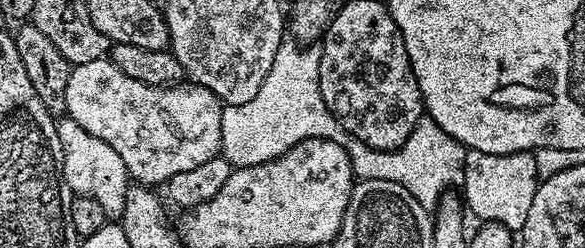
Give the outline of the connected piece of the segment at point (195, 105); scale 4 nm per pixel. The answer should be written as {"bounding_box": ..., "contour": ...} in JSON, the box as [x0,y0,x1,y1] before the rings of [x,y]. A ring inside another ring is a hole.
{"bounding_box":[65,57,223,188],"contour":[[[108,57],[91,60],[91,64],[73,66],[67,80],[67,96],[65,97],[65,114],[75,120],[91,136],[99,136],[103,144],[111,144],[115,152],[119,152],[119,160],[127,168],[130,179],[134,183],[150,188],[168,184],[171,176],[179,176],[179,172],[188,172],[190,168],[199,168],[199,164],[207,164],[207,160],[221,154],[221,112],[223,103],[220,98],[207,88],[196,84],[178,84],[175,86],[152,86],[143,84],[143,80],[131,80],[127,72],[119,72],[119,68]]]}

